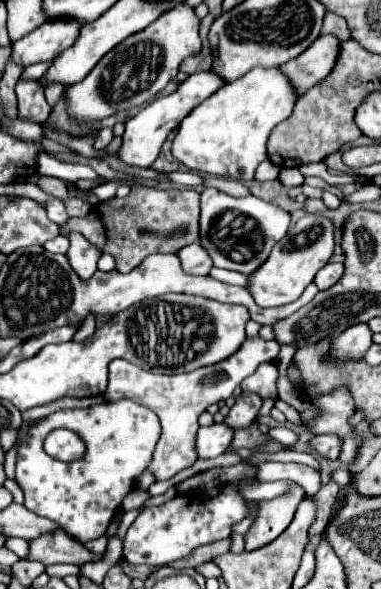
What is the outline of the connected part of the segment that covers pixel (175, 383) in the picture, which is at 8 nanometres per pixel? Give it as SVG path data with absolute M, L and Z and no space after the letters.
M261 337L245 339L243 349L231 355L231 359L211 365L211 367L201 367L189 373L179 373L179 375L157 375L151 371L145 371L141 367L135 367L133 363L125 359L115 359L109 363L109 387L105 391L105 401L119 401L119 399L131 399L147 409L151 409L159 421L161 421L161 437L155 447L155 455L147 467L149 473L157 481L169 481L175 477L179 471L191 467L197 461L197 453L193 447L197 429L199 429L199 415L213 403L229 399L235 391L237 385L245 377L249 377L259 363L263 361L275 361L279 355L279 343L277 341L265 341Z

